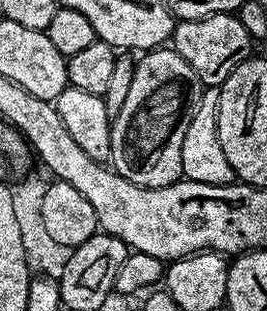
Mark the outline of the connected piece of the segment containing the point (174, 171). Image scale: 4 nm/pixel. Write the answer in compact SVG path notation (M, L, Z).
M172 49L145 52L135 62L128 97L110 125L112 145L109 162L113 170L118 171L120 177L141 187L167 187L179 182L183 178L180 148L184 146L184 129L188 129L188 121L192 117L194 106L198 103L199 94L198 75L192 69L192 65L184 61L184 57L180 57Z

